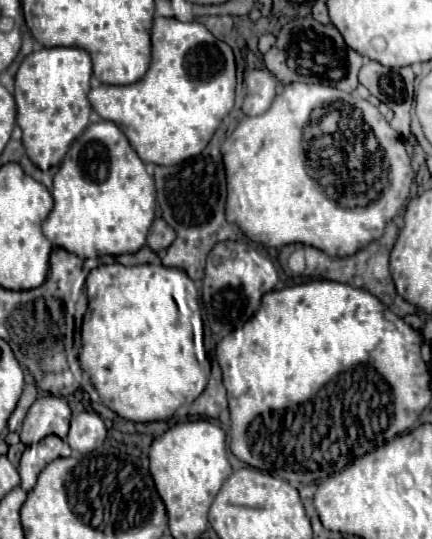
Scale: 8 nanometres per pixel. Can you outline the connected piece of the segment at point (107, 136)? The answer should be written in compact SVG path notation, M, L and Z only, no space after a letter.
M99 121L71 145L53 181L55 207L43 223L54 248L67 249L81 259L137 253L155 219L155 181L111 121Z

